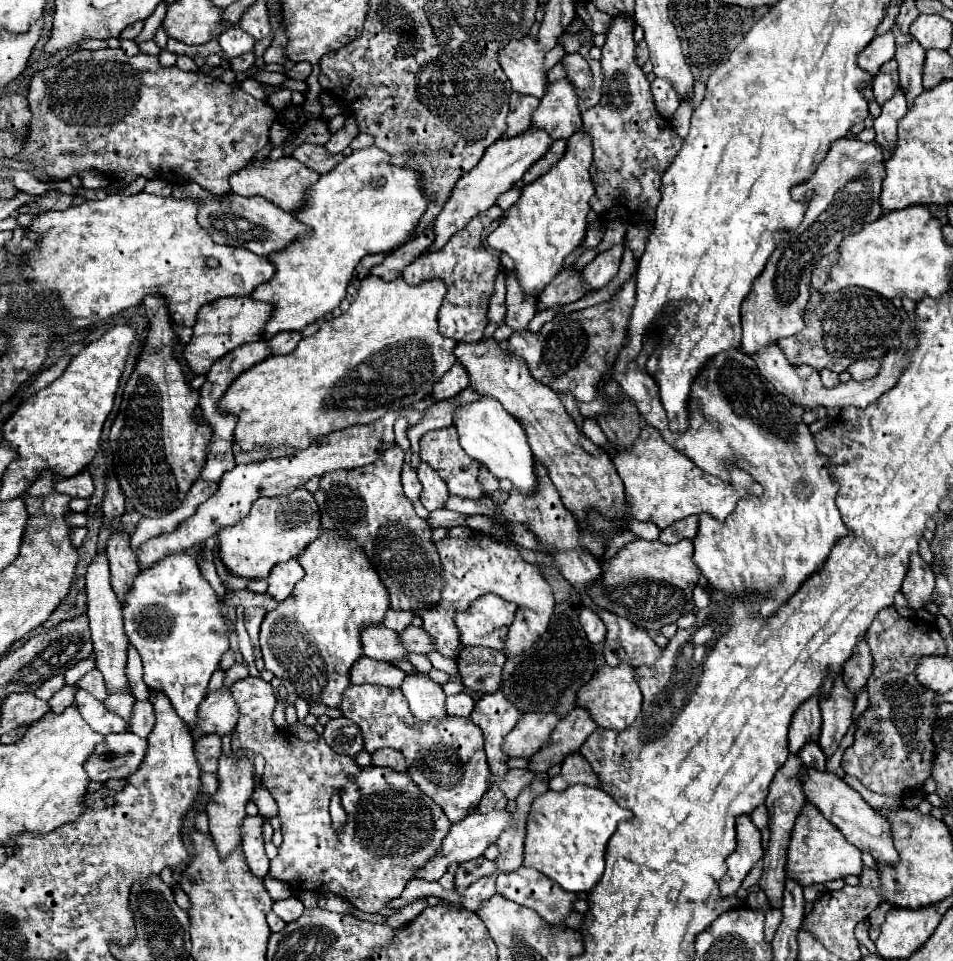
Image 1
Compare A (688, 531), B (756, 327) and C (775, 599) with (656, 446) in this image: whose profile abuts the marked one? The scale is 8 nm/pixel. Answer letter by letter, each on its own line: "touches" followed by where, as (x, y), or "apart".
A: touches (680, 518)
B: apart
C: touches (718, 478)

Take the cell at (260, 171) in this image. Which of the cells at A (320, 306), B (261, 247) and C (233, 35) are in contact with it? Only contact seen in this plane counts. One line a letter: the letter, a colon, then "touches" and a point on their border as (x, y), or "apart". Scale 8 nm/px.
A: touches (307, 195)
B: touches (264, 198)
C: apart

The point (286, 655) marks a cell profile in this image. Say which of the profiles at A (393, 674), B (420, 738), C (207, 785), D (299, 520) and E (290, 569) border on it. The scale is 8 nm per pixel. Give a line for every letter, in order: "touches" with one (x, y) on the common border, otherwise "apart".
A: touches (352, 667)
B: touches (342, 695)
C: apart
D: touches (310, 542)
E: touches (297, 582)

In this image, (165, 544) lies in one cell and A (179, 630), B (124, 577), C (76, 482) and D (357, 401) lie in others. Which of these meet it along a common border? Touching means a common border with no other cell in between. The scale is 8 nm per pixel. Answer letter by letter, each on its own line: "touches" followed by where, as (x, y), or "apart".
A: touches (161, 558)
B: touches (137, 562)
C: apart
D: touches (351, 425)

